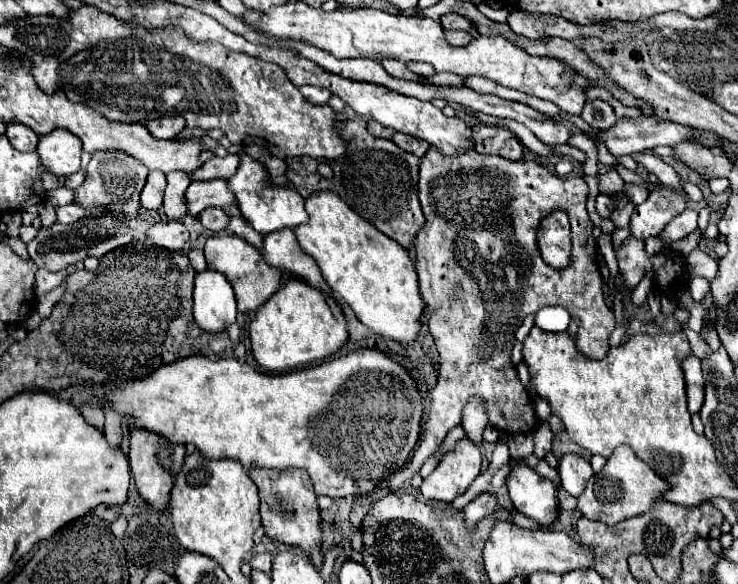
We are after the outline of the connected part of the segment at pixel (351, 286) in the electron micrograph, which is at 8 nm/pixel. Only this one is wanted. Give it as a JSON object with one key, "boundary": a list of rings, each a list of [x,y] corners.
{"boundary":[[[331,191],[313,193],[305,201],[305,211],[309,213],[309,221],[299,225],[295,235],[303,251],[317,261],[327,285],[343,297],[357,319],[375,335],[405,343],[415,341],[425,301],[421,299],[417,273],[407,249],[381,235],[381,231],[351,211]]]}

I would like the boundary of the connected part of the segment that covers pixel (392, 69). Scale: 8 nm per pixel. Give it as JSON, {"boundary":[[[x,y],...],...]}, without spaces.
{"boundary":[[[385,59],[385,61],[383,61],[383,67],[385,67],[387,73],[393,75],[393,77],[401,77],[401,79],[407,79],[407,81],[419,81],[419,83],[429,83],[425,77],[419,77],[419,75],[415,75],[415,73],[409,73],[403,63],[397,63],[397,61],[393,61],[393,59],[389,59],[389,61]]]}

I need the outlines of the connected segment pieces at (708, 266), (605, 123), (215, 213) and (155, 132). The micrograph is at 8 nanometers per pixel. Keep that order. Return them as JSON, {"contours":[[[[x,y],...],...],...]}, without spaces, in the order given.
{"contours":[[[[699,247],[691,251],[691,255],[685,259],[687,263],[687,275],[689,277],[705,277],[705,279],[715,279],[717,275],[717,261],[711,259],[707,253],[703,253]]],[[[601,99],[587,103],[581,117],[583,117],[583,121],[587,121],[589,125],[593,125],[593,127],[597,127],[601,131],[607,131],[617,121],[613,107],[609,103],[601,101]]],[[[205,209],[199,213],[199,221],[203,223],[203,227],[211,229],[213,233],[219,233],[219,231],[227,229],[229,217],[223,209]]],[[[159,117],[147,123],[147,129],[157,139],[175,139],[185,129],[185,119],[177,117]]]]}

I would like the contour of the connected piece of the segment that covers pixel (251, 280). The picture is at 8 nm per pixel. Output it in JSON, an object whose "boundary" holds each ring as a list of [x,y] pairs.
{"boundary":[[[215,235],[209,237],[205,243],[205,259],[207,267],[213,271],[219,271],[227,277],[227,281],[233,285],[237,307],[241,313],[259,309],[279,287],[281,287],[281,271],[277,267],[271,267],[265,263],[259,249],[245,243],[241,237],[235,235]]]}

